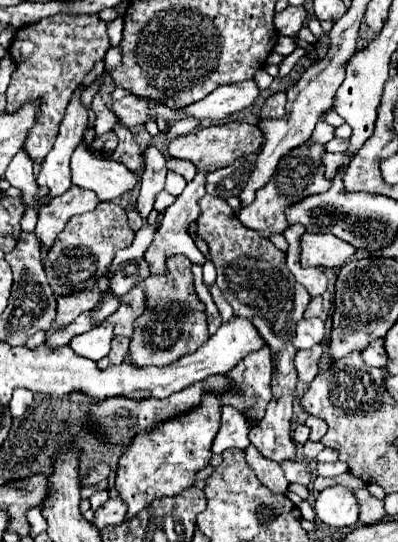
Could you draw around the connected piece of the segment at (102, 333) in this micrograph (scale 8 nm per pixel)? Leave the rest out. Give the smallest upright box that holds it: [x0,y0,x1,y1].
[69,321,113,361]

